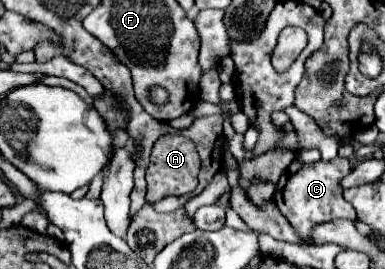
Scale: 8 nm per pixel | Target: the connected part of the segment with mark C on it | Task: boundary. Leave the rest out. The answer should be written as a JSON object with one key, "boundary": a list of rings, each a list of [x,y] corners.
{"boundary":[[[335,157],[333,161],[317,161],[311,165],[293,163],[279,179],[275,191],[275,203],[279,211],[287,217],[287,221],[297,229],[297,233],[307,239],[311,229],[317,223],[331,221],[331,219],[355,219],[355,209],[343,199],[343,191],[339,189],[339,179],[349,173],[349,159]]]}

